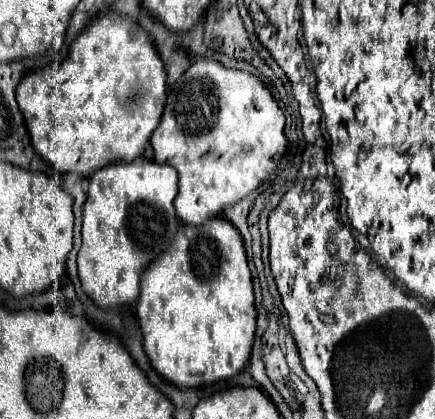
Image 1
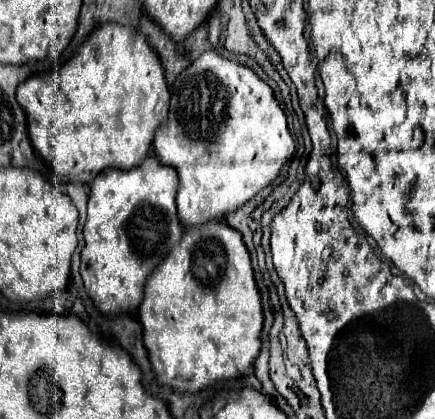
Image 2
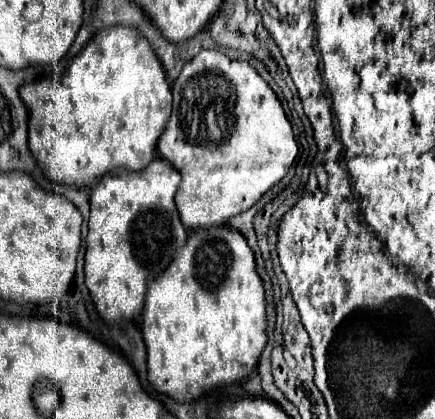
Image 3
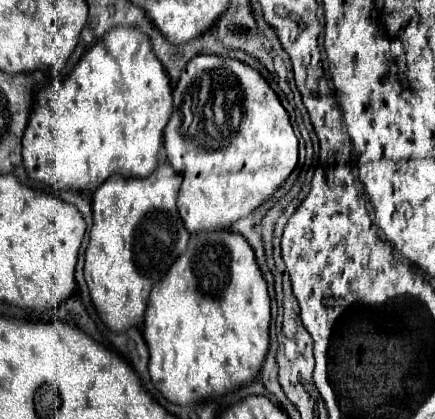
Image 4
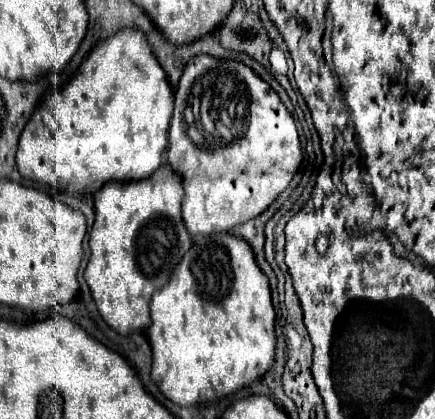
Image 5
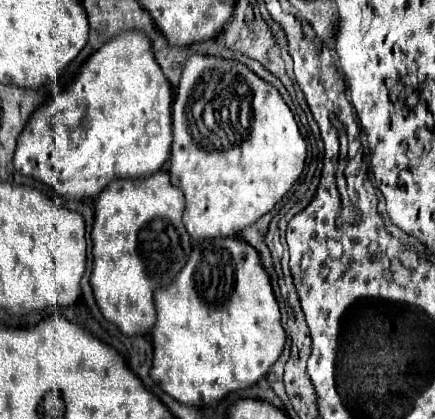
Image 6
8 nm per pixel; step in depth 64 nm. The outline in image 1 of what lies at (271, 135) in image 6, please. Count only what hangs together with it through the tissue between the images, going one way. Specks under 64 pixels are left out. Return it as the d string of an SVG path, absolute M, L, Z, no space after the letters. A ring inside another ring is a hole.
M202 58L192 64L180 78L178 88L168 94L162 120L152 132L154 162L170 164L178 170L178 194L174 208L184 224L202 224L208 216L220 214L226 206L236 204L254 188L258 188L276 168L286 152L284 114L268 88L252 74L230 70L212 58Z

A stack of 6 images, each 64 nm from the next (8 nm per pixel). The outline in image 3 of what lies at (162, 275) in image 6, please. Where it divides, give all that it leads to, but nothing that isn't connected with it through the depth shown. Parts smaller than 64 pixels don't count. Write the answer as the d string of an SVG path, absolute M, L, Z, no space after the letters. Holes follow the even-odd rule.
M154 158L140 172L106 172L90 194L84 274L86 288L102 320L138 318L146 296L146 282L156 278L176 248L184 246L186 230L180 222L174 194L180 174L162 158Z

